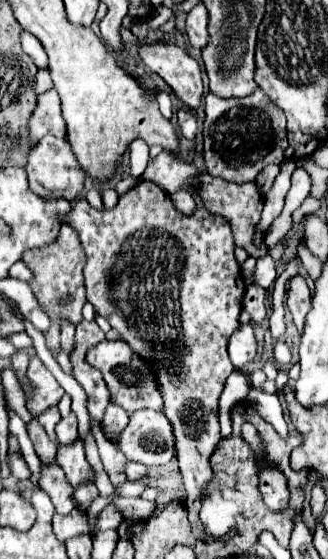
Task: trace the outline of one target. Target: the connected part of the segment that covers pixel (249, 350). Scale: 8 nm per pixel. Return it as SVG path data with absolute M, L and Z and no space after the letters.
M239 323L239 327L235 329L235 333L229 337L229 345L227 345L227 353L231 363L237 369L243 369L247 363L251 363L257 355L257 343L253 337L253 329L251 325Z

